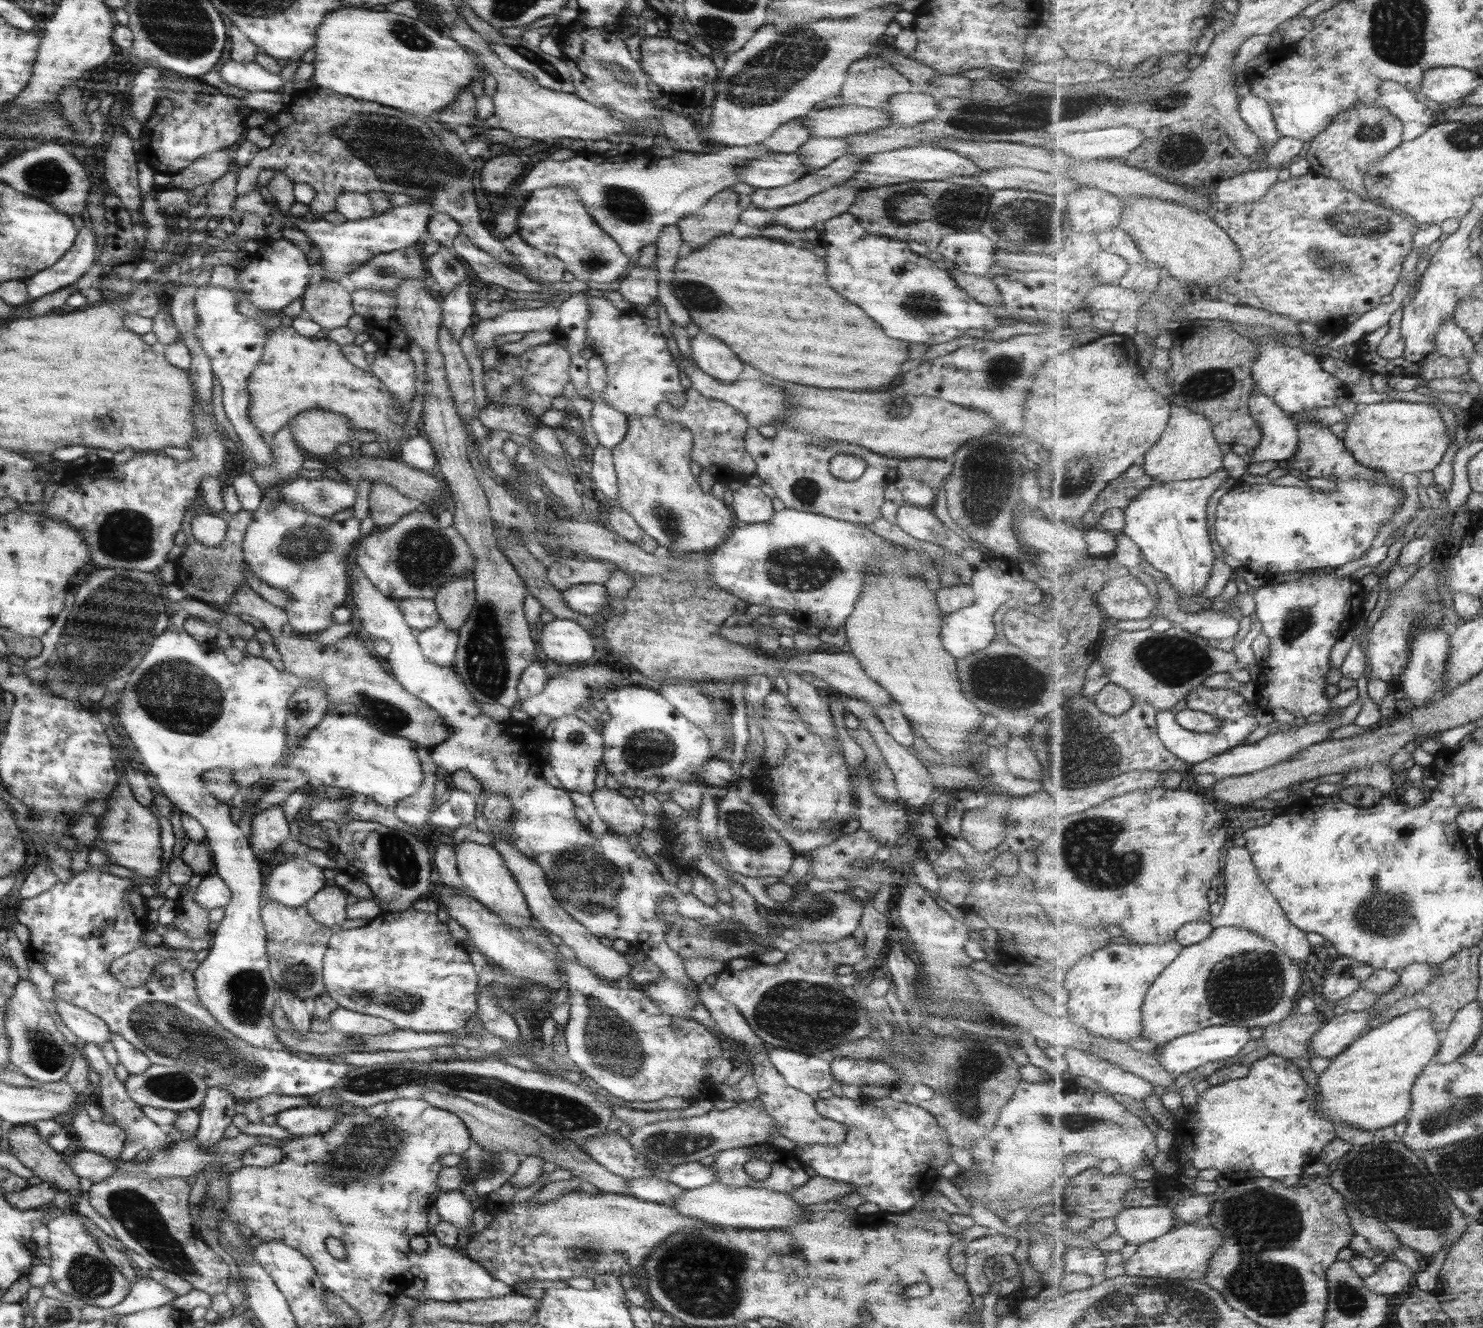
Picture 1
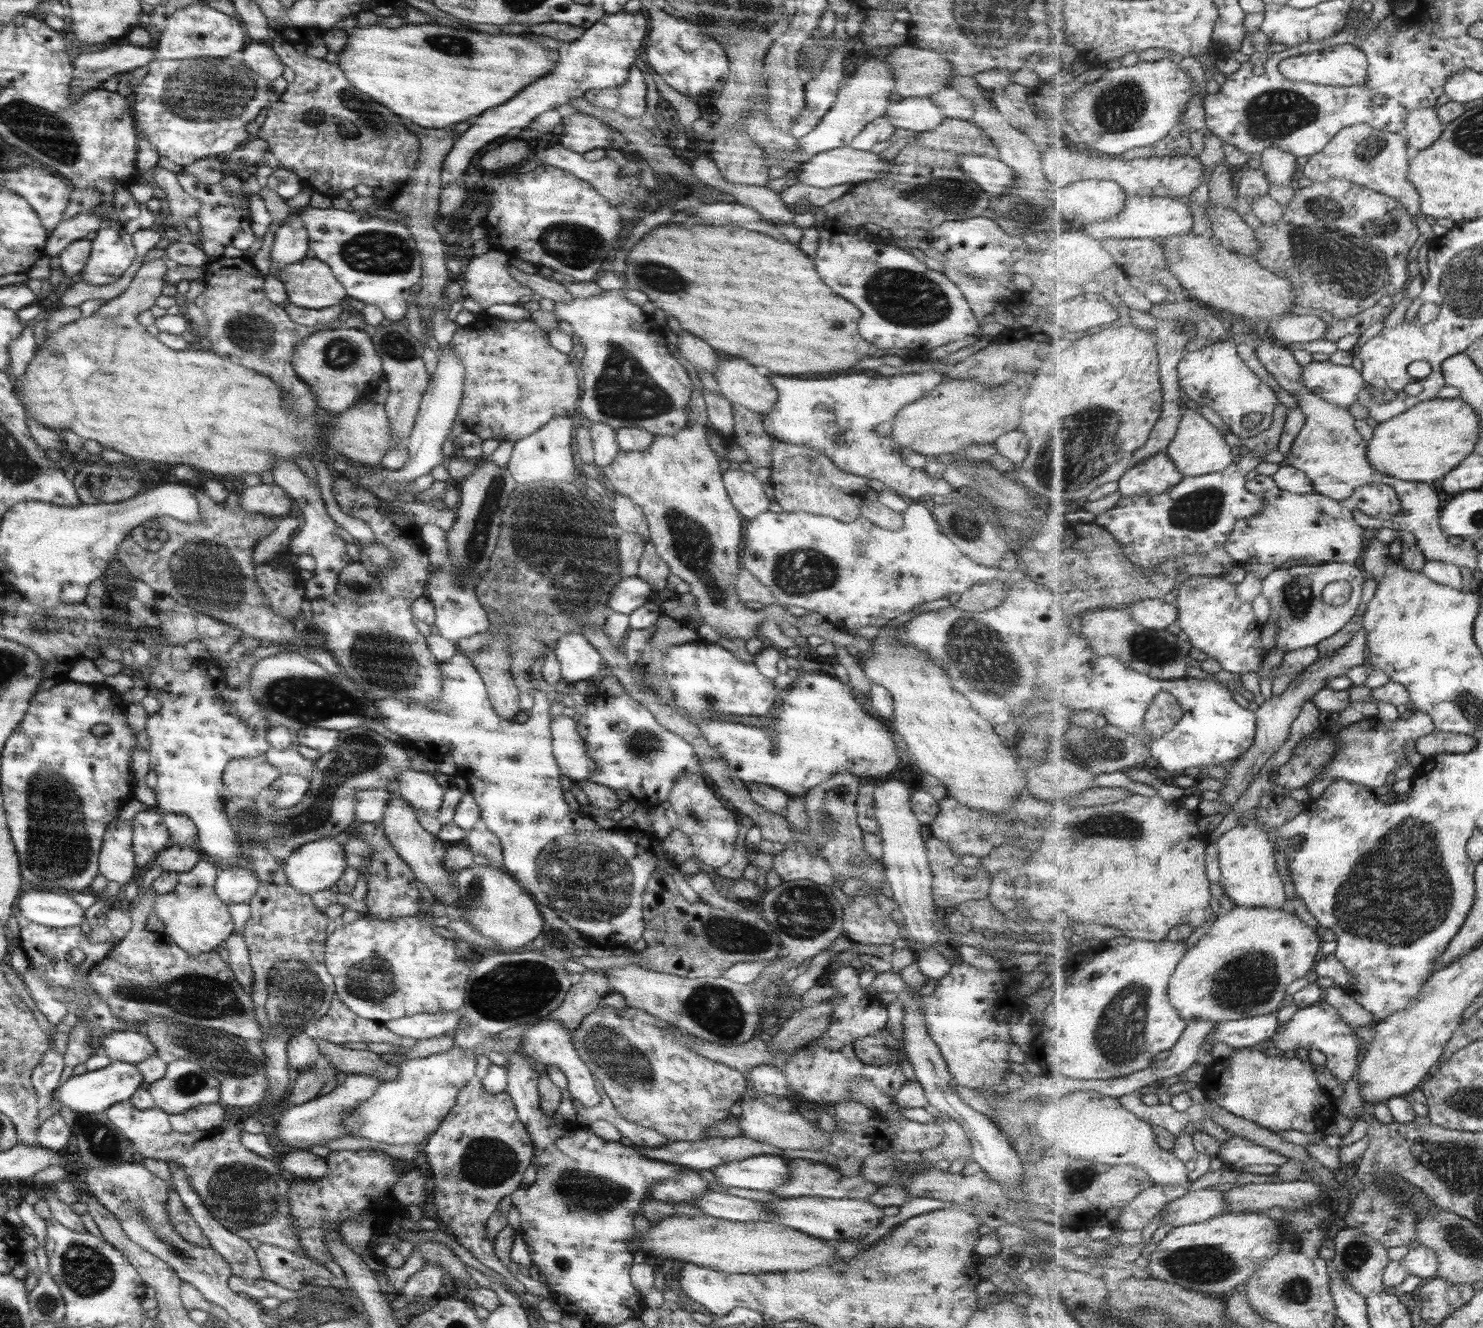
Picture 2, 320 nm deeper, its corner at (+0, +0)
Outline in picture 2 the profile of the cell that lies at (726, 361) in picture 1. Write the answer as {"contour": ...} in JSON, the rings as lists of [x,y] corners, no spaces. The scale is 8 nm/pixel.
{"contour":[[[739,358],[725,359],[712,372],[720,393],[730,404],[767,414],[776,403],[777,391],[765,376],[755,372],[751,364]]]}

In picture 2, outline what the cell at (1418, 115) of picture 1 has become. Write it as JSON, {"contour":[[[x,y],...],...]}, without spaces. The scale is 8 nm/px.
{"contour":[[[1436,106],[1418,108],[1407,117],[1401,135],[1408,139],[1413,152],[1418,152],[1431,148],[1441,138],[1447,127],[1448,123],[1439,118]]]}

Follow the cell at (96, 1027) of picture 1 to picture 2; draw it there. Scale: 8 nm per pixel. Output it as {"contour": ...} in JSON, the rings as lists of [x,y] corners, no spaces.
{"contour":[[[123,1030],[104,1034],[100,1047],[110,1062],[121,1061],[134,1065],[152,1056],[156,1050],[137,1031]]]}

